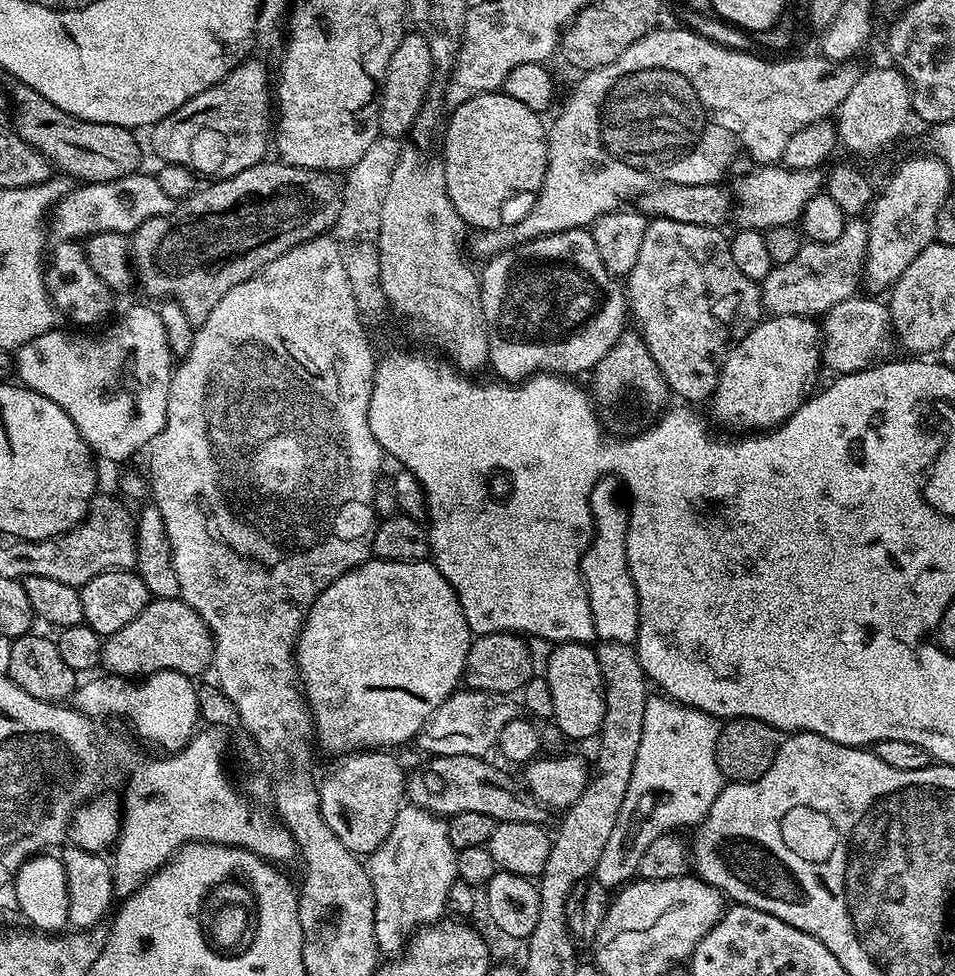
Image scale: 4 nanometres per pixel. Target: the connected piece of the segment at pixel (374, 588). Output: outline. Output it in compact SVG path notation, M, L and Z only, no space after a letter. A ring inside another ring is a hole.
M369 558L365 564L352 568L342 578L330 582L322 594L310 606L308 616L300 628L300 634L296 637L296 671L298 683L303 691L305 700L308 701L308 711L312 714L314 725L314 736L320 739L320 744L332 754L347 754L361 750L388 750L391 744L404 744L408 739L419 737L424 729L425 722L446 702L446 698L457 691L461 683L468 651L472 645L474 633L468 628L466 614L462 614L462 606L456 597L456 591L442 578L436 565L428 560L415 560L414 562L390 562L389 560L378 560Z

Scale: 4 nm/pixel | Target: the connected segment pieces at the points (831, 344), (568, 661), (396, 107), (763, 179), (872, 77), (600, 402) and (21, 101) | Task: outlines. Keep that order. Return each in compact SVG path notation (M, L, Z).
M857 294L838 302L838 306L823 313L822 364L832 374L860 372L864 368L873 367L893 340L892 315L883 299L871 300L868 296Z
M557 644L551 650L548 665L542 669L550 686L550 698L554 698L551 719L561 737L588 740L592 736L593 739L599 733L604 717L604 679L596 649L588 644Z
M416 30L401 36L394 54L390 54L390 66L386 66L386 78L384 85L380 87L378 126L381 137L407 137L411 133L418 114L429 99L428 91L432 88L432 76L434 77L434 69L426 38Z
M760 166L749 176L744 176L734 188L734 220L740 228L755 228L763 230L774 226L795 225L799 221L802 210L806 210L806 202L814 198L825 187L826 176L821 169L816 166L796 166L792 168L780 168L784 166Z
M895 66L888 68L872 68L861 71L858 82L854 82L854 90L846 94L846 98L840 107L834 113L834 123L836 125L836 135L839 143L844 144L852 152L861 152L862 155L868 156L871 152L876 152L879 148L887 146L891 140L896 140L904 132L904 127L908 124L908 116L913 115L912 111L912 88L908 85L908 80L904 77L903 72Z
M625 331L620 341L604 355L602 362L592 369L590 379L590 395L599 415L616 428L624 428L627 424L647 426L669 407L670 393L666 378L658 368L658 362L650 356L643 336L635 331Z
M19 82L11 86L11 127L59 171L61 168L65 177L84 184L101 184L141 171L140 144L136 141L137 133L133 129L83 120L74 114L66 114L66 110L54 106L54 102L42 98L42 94L38 94L30 86Z

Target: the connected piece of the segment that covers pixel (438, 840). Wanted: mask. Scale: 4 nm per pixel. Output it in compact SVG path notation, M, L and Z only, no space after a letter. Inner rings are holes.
M401 807L386 842L366 860L368 877L374 886L374 934L381 953L395 953L409 934L435 924L445 915L447 895L451 884L458 879L457 851L450 842L445 817L435 816L424 808Z

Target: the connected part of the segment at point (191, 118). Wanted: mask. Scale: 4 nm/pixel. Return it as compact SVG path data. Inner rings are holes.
M263 62L237 63L228 75L210 86L210 90L202 90L202 94L190 98L190 102L178 106L174 114L151 125L151 132L152 152L157 161L186 166L200 178L212 176L208 178L213 181L225 180L228 176L242 174L242 170L250 170L250 166L265 163L267 156L264 155L270 152L270 120L268 124L268 72Z

